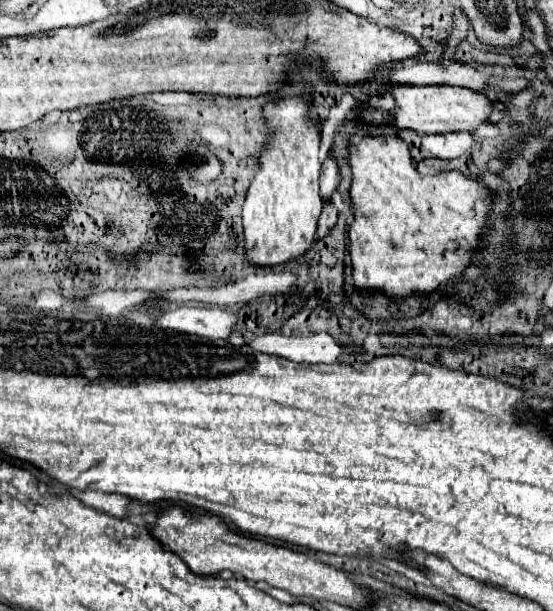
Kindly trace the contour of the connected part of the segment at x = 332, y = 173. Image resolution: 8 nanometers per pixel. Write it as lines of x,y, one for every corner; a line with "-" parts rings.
329,154
323,160
323,168
321,168
321,196
323,196
323,200
329,200
331,194
335,192
335,188
337,188
337,172
339,172
337,162

